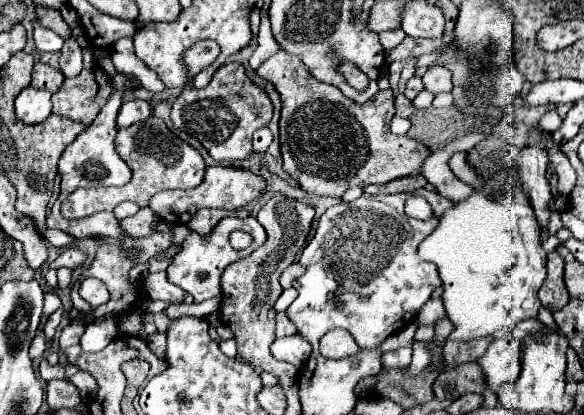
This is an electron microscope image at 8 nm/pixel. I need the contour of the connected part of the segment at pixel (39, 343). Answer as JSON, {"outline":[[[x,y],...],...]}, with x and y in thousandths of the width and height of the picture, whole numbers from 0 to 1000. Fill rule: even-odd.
{"outline":[[[82,764],[70,769],[62,807],[57,822],[53,824],[50,855],[55,867],[65,860],[72,860],[74,851],[82,836],[80,827],[77,824],[77,807],[74,795],[80,771],[82,771]]]}

